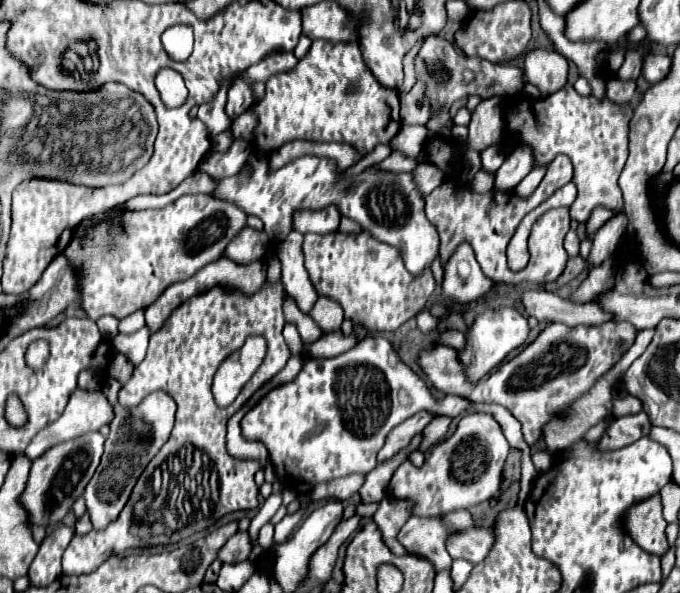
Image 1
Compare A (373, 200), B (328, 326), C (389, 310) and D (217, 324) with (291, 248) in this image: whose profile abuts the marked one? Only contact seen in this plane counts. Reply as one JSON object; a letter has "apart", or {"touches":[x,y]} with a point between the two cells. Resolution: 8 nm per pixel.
{"A":{"touches":[284,238]},"B":{"touches":[313,305]},"C":{"touches":[305,268]},"D":{"touches":[285,287]}}

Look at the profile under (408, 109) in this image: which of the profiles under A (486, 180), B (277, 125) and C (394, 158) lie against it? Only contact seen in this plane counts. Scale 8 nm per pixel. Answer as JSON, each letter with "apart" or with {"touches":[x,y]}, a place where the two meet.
{"A":"apart","B":{"touches":[398,113]},"C":"apart"}

